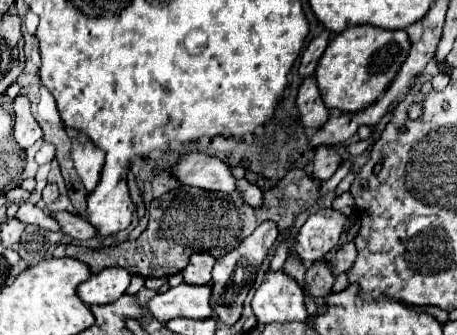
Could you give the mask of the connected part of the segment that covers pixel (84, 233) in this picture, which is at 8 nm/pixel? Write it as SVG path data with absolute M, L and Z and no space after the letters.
M57 212L53 216L55 220L59 220L61 230L75 238L75 240L91 240L97 234L97 228L93 228L85 218L81 218L79 214L71 214L71 212Z

